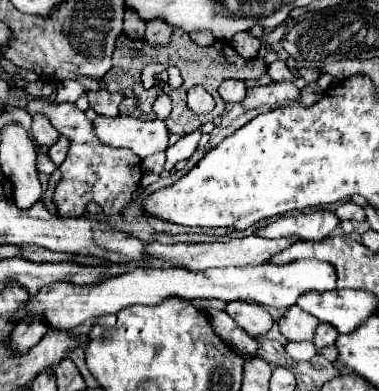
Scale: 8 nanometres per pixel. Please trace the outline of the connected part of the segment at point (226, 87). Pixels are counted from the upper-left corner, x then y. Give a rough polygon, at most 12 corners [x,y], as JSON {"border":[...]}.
{"border":[[224,80],[218,94],[224,102],[242,102],[244,82]]}

